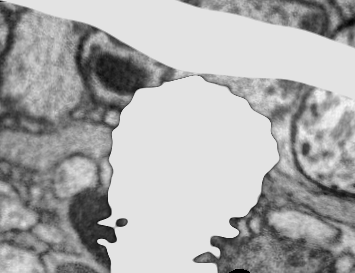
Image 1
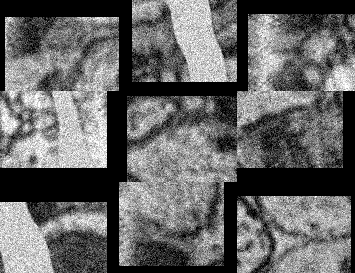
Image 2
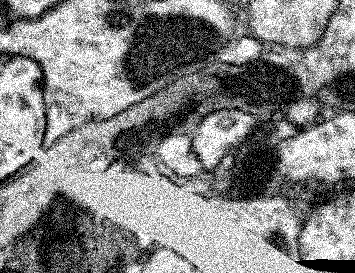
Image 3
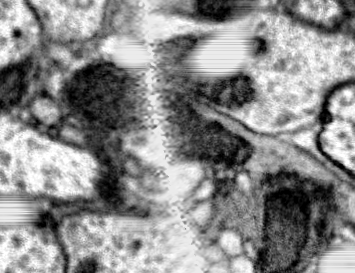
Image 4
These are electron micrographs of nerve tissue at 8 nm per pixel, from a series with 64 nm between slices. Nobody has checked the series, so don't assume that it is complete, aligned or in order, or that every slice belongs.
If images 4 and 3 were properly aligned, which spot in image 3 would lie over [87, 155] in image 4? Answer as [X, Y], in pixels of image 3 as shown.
[273, 140]

